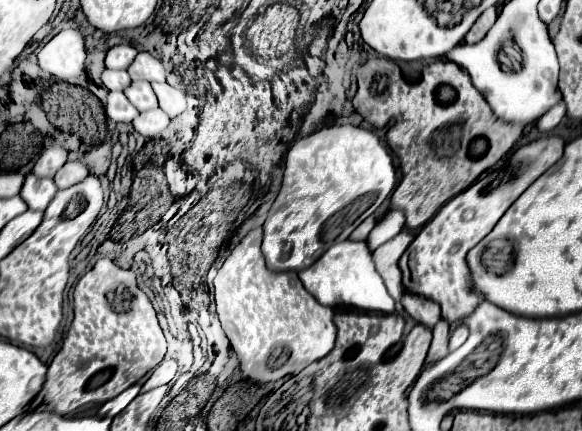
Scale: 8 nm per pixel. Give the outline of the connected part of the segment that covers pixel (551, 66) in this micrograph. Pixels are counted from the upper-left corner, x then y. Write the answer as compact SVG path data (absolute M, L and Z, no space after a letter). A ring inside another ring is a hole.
M525 17L525 21L511 21L509 19L497 19L497 23L491 29L491 35L487 33L479 43L459 43L453 47L447 55L447 61L455 63L457 67L465 69L475 85L477 91L483 93L491 109L497 113L497 117L511 121L511 123L531 123L539 119L549 107L561 101L561 93L557 89L557 75L559 75L559 63L555 55L555 47L551 43L547 25L537 17ZM505 39L515 39L517 43L523 43L523 65L521 71L503 71L497 59L499 43L505 43Z

